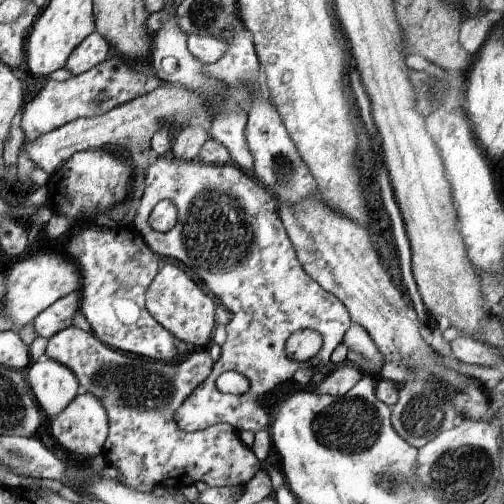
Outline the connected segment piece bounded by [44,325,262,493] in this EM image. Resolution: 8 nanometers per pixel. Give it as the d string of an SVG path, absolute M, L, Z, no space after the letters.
M74 327L65 328L49 338L44 356L67 366L79 380L81 390L93 394L106 409L109 431L101 454L106 464L115 466L120 472L118 480L143 493L152 492L153 486L172 486L180 489L196 482L205 482L208 487L246 486L261 469L261 462L252 449L244 445L239 431L229 424L218 423L207 429L194 432L182 430L174 415L180 405L210 376L214 361L209 350L191 349L185 356L167 363L141 356L131 355L105 345L93 332Z

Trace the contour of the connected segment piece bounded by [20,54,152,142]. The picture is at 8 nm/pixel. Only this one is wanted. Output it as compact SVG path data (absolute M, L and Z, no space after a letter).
M115 56L97 64L82 74L65 81L48 80L46 86L21 108L21 129L24 142L35 141L39 136L48 134L70 121L80 117L96 116L133 98L146 94L146 82L152 70L140 60Z

